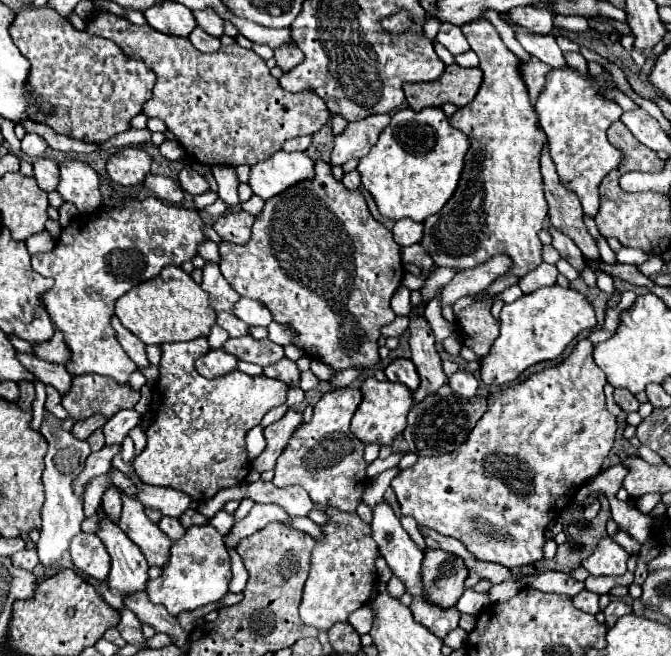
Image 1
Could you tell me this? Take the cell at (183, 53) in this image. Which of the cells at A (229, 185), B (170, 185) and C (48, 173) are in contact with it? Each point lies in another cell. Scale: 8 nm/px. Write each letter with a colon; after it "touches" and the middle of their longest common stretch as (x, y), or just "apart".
A: touches (223, 165)
B: apart
C: apart

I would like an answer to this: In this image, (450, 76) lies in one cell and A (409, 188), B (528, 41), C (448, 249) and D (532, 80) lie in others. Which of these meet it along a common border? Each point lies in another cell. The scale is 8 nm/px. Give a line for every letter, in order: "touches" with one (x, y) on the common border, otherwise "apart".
A: touches (423, 107)
B: apart
C: touches (478, 88)
D: apart

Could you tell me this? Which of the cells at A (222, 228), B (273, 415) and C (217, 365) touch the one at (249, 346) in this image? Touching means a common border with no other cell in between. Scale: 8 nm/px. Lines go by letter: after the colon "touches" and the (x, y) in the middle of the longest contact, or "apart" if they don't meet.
A: apart
B: apart
C: touches (230, 353)

